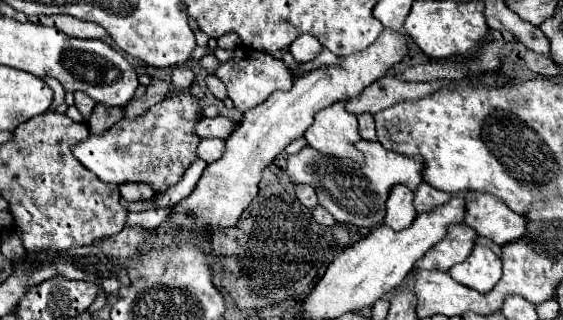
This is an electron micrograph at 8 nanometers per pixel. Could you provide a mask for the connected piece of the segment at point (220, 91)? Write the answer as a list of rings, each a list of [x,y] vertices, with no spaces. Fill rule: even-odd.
[[[208,75],[206,78],[206,84],[210,92],[219,100],[224,100],[227,95],[225,85],[215,77],[215,75]]]

